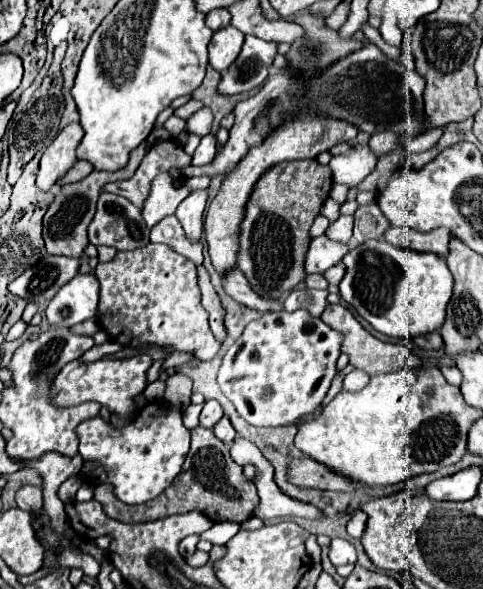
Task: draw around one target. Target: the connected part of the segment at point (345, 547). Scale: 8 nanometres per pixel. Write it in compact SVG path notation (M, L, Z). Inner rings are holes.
M334 538L334 540L330 542L328 558L330 558L330 562L332 562L334 566L356 564L356 548L354 548L348 540Z

